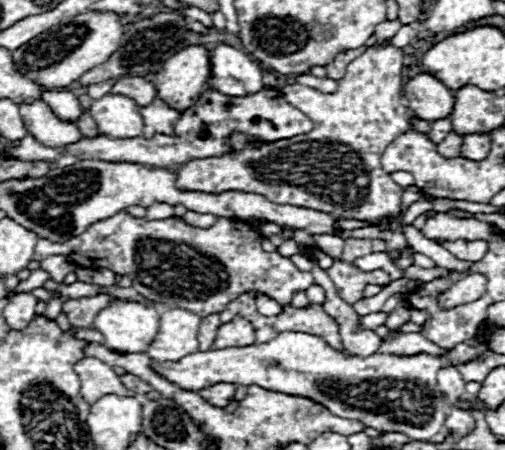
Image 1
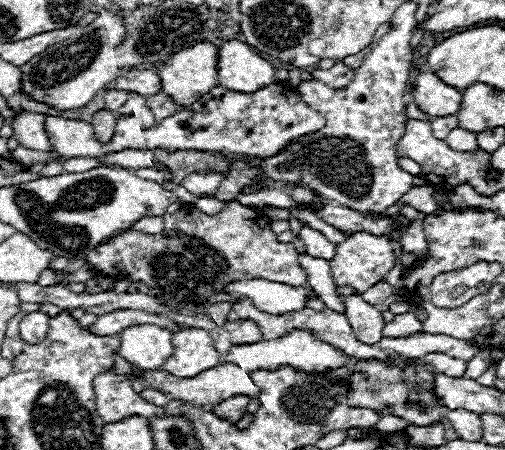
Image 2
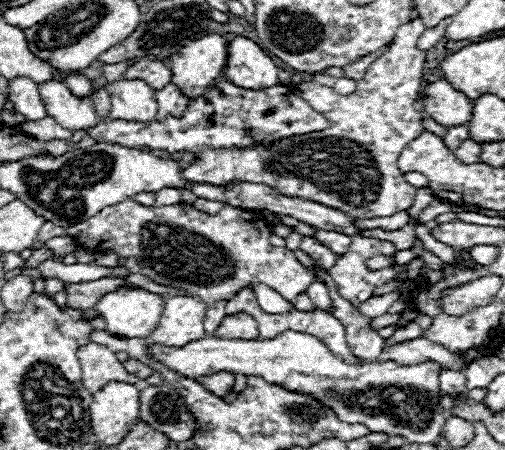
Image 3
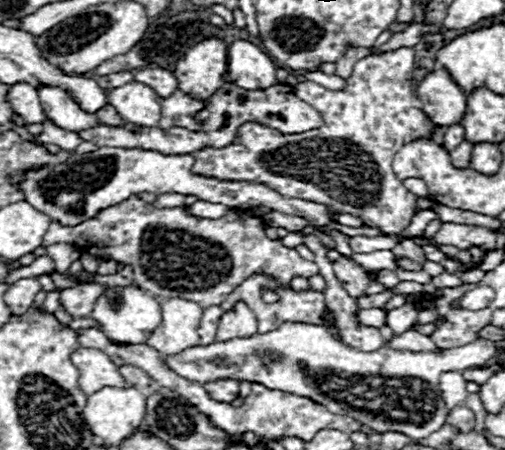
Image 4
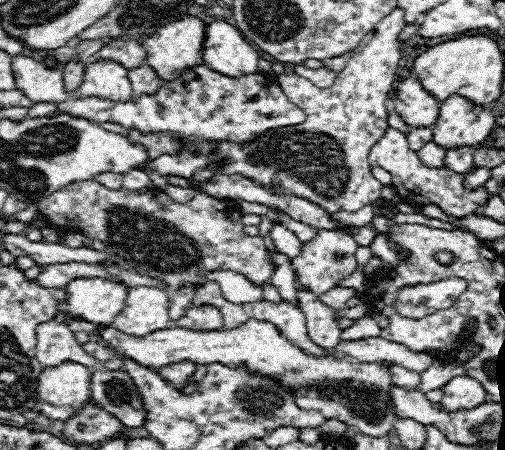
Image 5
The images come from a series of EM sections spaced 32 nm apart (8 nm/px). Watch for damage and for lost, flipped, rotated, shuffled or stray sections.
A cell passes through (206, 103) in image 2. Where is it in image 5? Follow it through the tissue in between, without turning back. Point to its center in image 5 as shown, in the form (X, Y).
(203, 105)

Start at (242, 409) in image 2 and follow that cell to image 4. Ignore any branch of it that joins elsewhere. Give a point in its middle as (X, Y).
(227, 391)

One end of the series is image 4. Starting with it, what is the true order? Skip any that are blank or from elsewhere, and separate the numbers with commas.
4, 1, 3, 5, 2

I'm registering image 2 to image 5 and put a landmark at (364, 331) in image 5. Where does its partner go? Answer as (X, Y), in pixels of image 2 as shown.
(407, 325)

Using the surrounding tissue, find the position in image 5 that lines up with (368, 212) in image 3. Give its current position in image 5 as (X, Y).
(335, 205)

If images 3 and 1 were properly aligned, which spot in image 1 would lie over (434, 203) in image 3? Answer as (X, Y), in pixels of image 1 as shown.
(419, 201)

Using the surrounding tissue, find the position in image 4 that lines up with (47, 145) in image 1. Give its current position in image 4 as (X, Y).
(67, 131)

